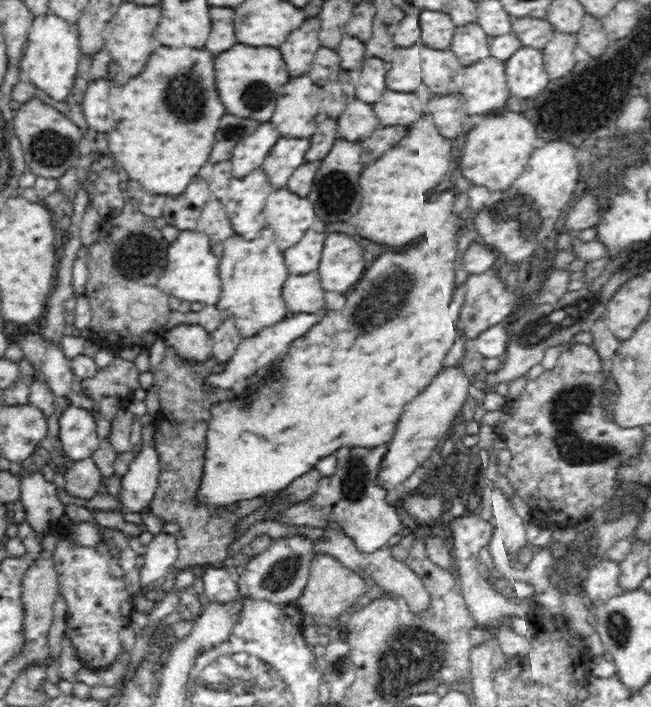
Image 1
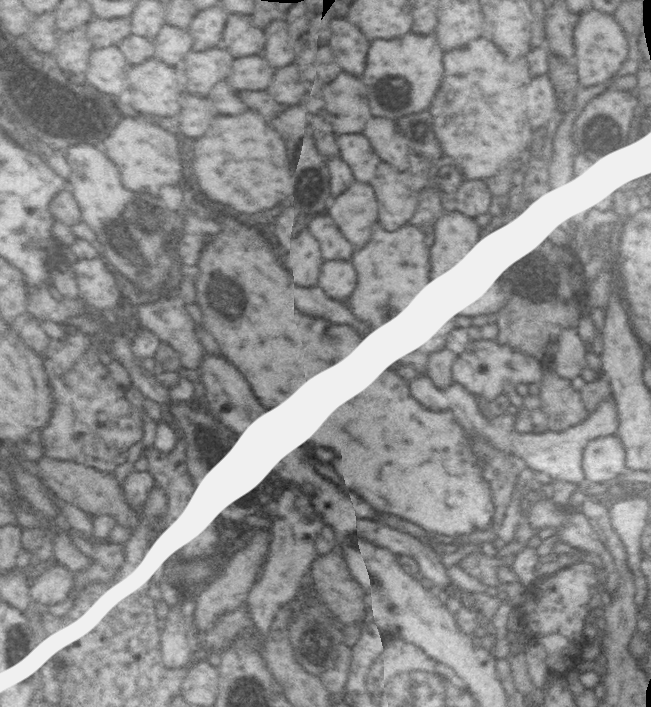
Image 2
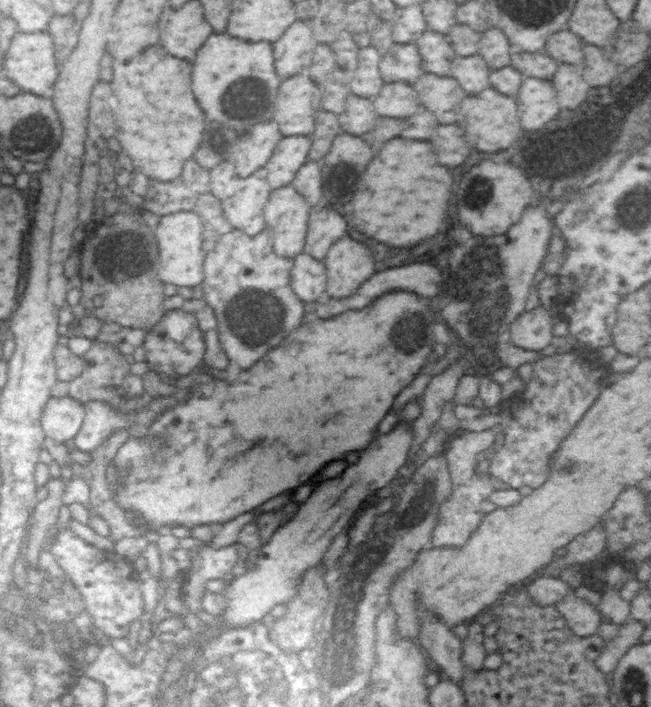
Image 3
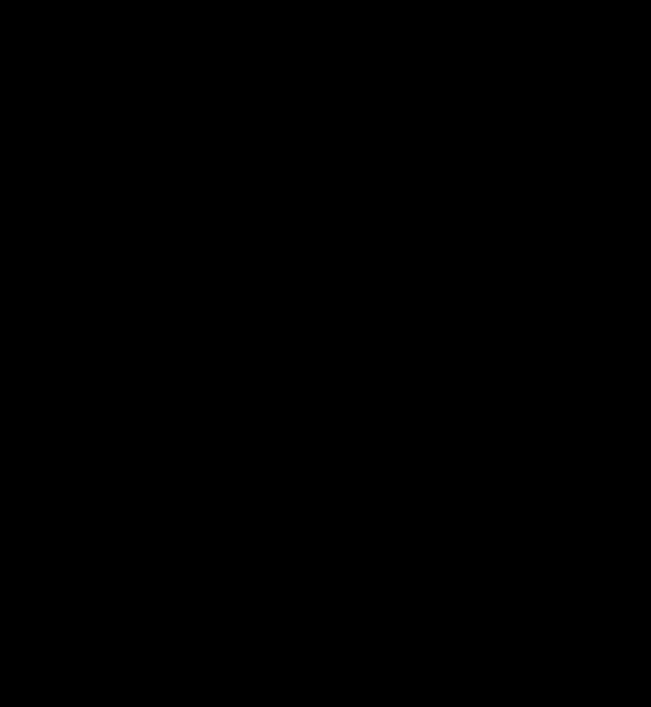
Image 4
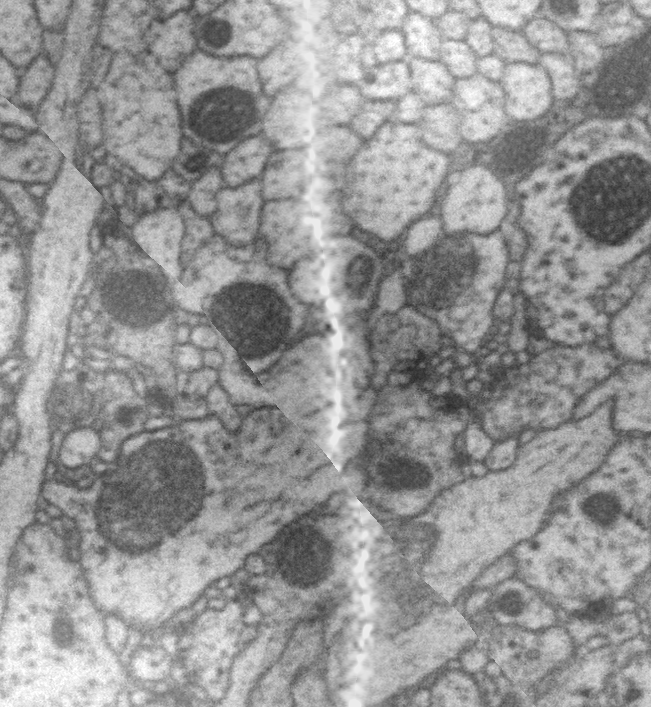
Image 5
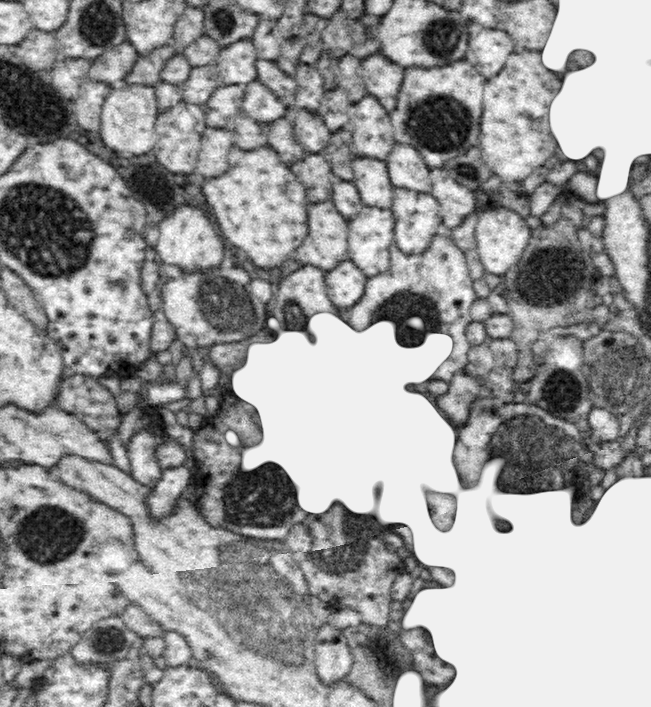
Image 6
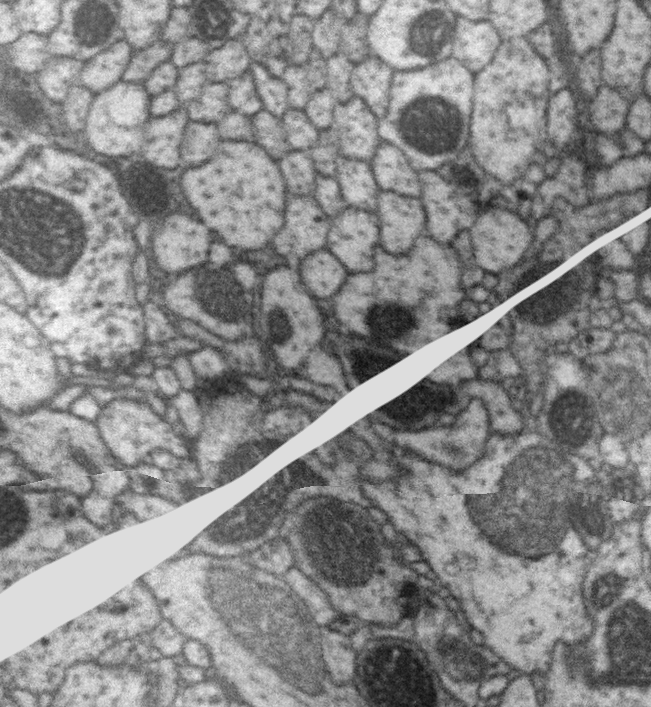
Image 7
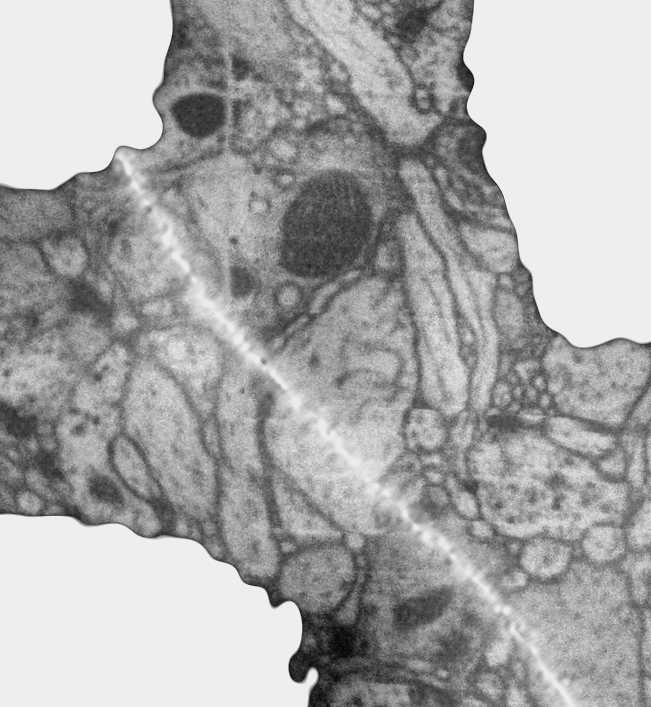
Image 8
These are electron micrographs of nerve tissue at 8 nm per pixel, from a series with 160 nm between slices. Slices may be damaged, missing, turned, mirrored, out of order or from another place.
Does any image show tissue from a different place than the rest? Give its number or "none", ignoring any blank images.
8

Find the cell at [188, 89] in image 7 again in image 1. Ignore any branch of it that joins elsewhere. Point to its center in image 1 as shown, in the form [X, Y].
[470, 43]

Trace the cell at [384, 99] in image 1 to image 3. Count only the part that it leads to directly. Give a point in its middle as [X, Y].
[397, 100]

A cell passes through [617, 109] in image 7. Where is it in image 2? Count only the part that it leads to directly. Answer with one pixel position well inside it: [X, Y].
[559, 23]

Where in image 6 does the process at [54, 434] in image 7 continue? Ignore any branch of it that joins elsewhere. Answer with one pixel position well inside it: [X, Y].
[5, 432]

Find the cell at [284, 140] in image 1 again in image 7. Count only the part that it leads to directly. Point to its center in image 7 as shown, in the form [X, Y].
[356, 184]

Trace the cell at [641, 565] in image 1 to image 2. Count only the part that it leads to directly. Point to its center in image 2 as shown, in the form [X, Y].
[12, 590]

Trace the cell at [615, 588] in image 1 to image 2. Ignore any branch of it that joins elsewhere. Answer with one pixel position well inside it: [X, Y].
[53, 586]

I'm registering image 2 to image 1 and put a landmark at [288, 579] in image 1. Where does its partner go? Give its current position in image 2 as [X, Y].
[377, 591]

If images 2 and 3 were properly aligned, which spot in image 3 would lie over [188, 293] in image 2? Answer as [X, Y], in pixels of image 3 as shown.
[450, 323]

